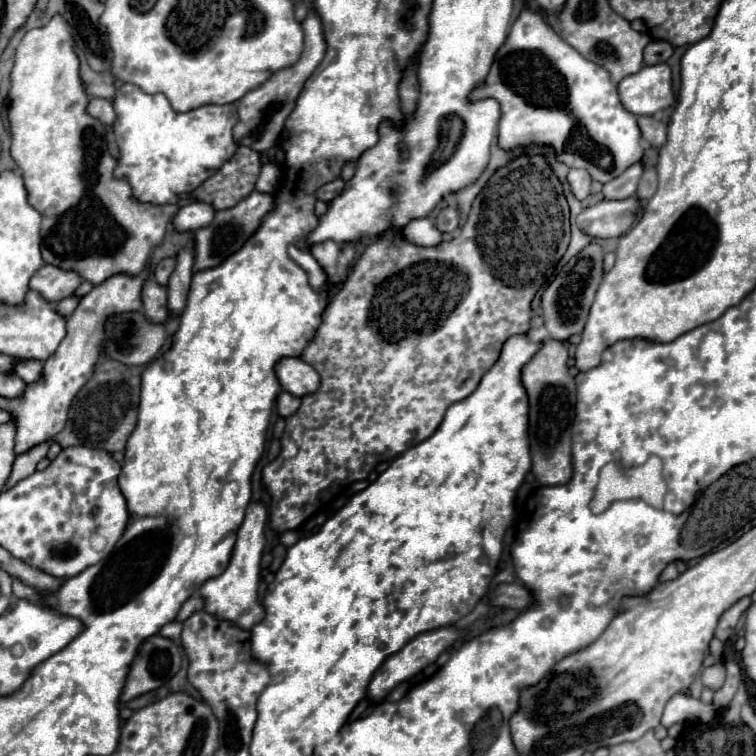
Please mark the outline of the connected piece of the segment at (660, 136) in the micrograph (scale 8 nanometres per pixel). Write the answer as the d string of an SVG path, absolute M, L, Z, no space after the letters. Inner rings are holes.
M640 116L638 118L638 126L642 130L642 138L648 140L654 148L664 146L666 132L668 132L668 128L666 128L664 122L660 122L660 120L652 118L652 116Z

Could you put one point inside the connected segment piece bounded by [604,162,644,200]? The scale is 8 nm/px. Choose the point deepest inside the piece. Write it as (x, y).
(626, 185)

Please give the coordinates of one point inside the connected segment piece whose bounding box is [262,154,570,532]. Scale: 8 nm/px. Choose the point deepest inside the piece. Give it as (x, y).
(392, 356)

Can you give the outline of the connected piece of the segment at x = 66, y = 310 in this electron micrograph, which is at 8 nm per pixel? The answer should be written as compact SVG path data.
M68 296L68 298L64 298L64 300L60 300L58 302L58 310L60 310L60 314L64 314L64 316L70 316L74 310L76 310L76 306L78 306L78 302L80 302L80 296Z

